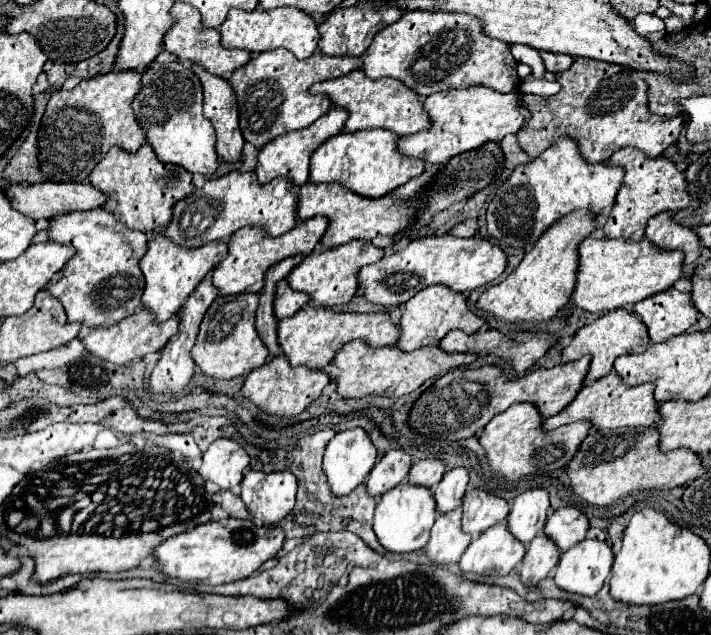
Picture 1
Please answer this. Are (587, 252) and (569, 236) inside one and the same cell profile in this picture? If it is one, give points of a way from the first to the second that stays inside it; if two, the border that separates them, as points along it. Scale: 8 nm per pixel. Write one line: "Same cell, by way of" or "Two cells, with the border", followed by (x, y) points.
Two cells, with the border (571, 301), (571, 295), (576, 283), (576, 274), (578, 271), (578, 246), (585, 237), (588, 237), (590, 235)

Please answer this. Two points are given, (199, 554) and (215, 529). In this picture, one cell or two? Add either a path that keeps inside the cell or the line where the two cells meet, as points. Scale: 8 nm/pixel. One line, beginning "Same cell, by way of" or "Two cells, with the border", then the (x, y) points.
Same cell, by way of (207, 542)

